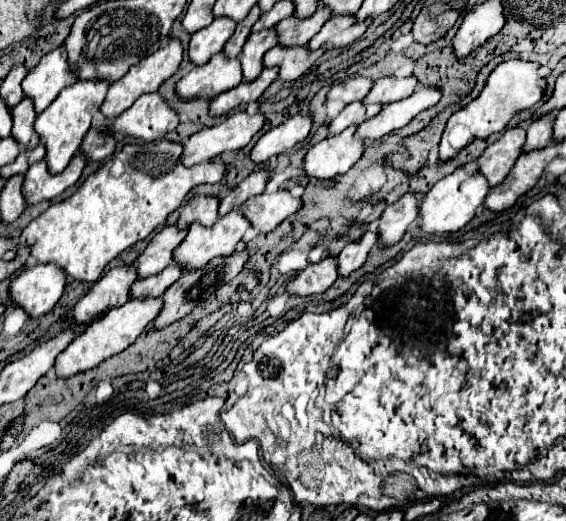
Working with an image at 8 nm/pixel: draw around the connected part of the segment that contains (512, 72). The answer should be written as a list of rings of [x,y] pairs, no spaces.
[[[512,59],[512,61],[500,63],[490,73],[482,93],[474,101],[470,101],[462,109],[458,109],[448,119],[442,141],[440,141],[440,159],[446,161],[446,159],[456,157],[466,145],[470,145],[478,137],[486,139],[492,133],[506,131],[508,121],[516,113],[520,113],[524,109],[532,109],[544,97],[544,87],[546,87],[546,77],[540,77],[538,71],[540,71],[540,63],[534,63],[534,61]]]

